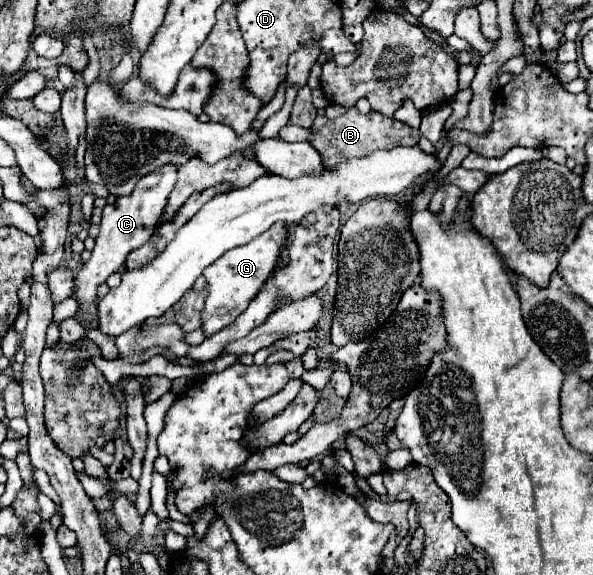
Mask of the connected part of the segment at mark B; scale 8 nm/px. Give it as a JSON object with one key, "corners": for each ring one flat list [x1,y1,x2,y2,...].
{"corners":[[351,107,343,115,339,115,337,119,317,115,317,119,311,125,309,143,319,151,325,167,335,167,337,163,341,163,341,159,363,157,363,155,369,155,377,149,393,149,399,145,417,145,419,139,421,139,419,129,413,129,405,123,391,119,391,117,383,117,375,111,361,115,357,111,357,107]]}

